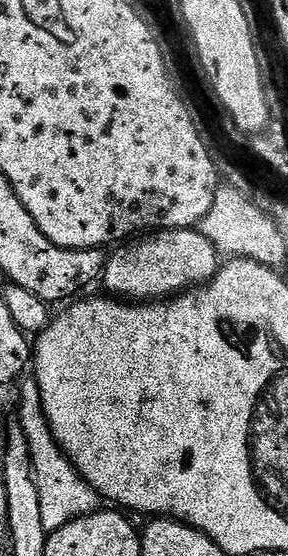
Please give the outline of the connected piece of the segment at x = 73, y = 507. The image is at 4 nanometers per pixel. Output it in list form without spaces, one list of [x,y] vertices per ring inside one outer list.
[[[25,379],[20,386],[18,419],[22,430],[26,430],[26,438],[30,442],[34,486],[38,486],[38,499],[42,505],[42,526],[46,526],[46,530],[50,533],[66,526],[66,522],[74,522],[97,511],[102,501],[100,495],[80,475],[80,471],[68,461],[68,457],[52,437],[52,431],[46,422],[46,414],[42,410],[42,398],[35,379]]]

